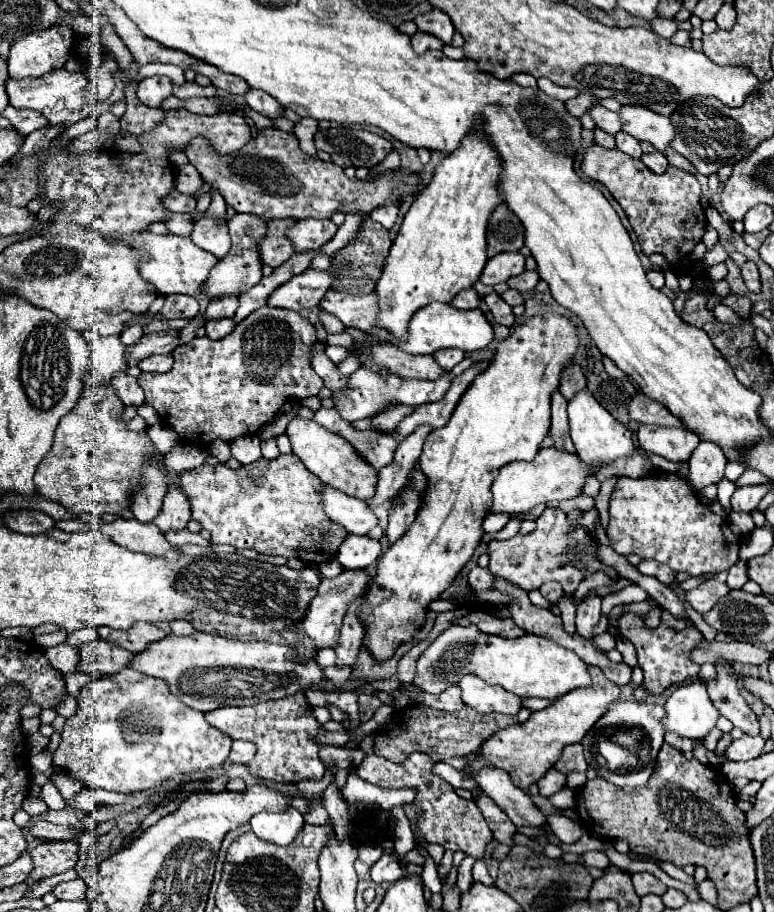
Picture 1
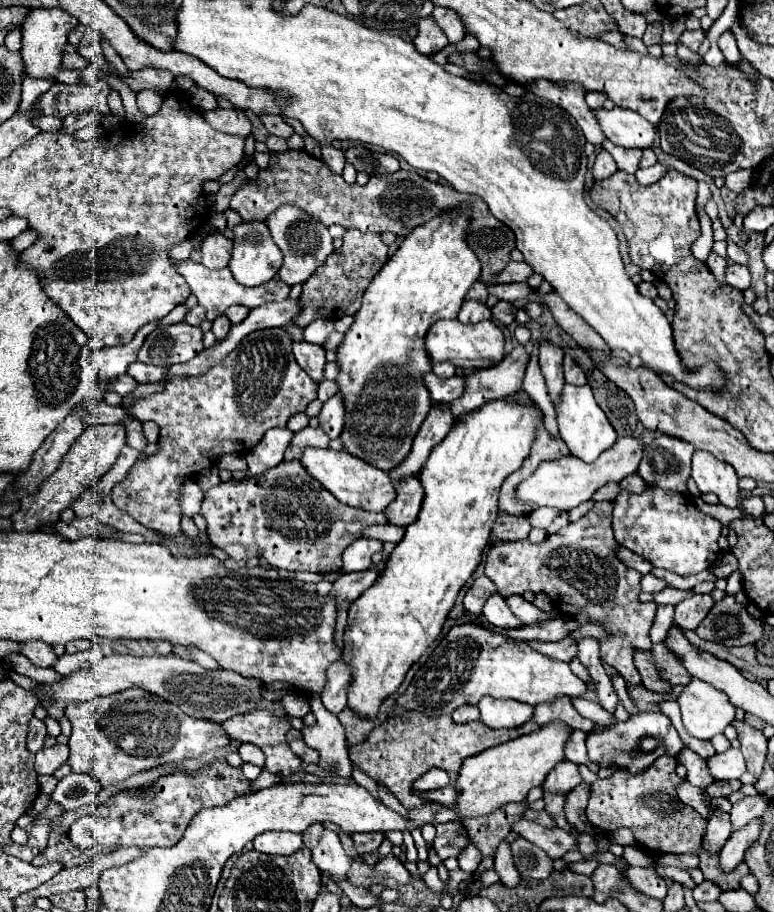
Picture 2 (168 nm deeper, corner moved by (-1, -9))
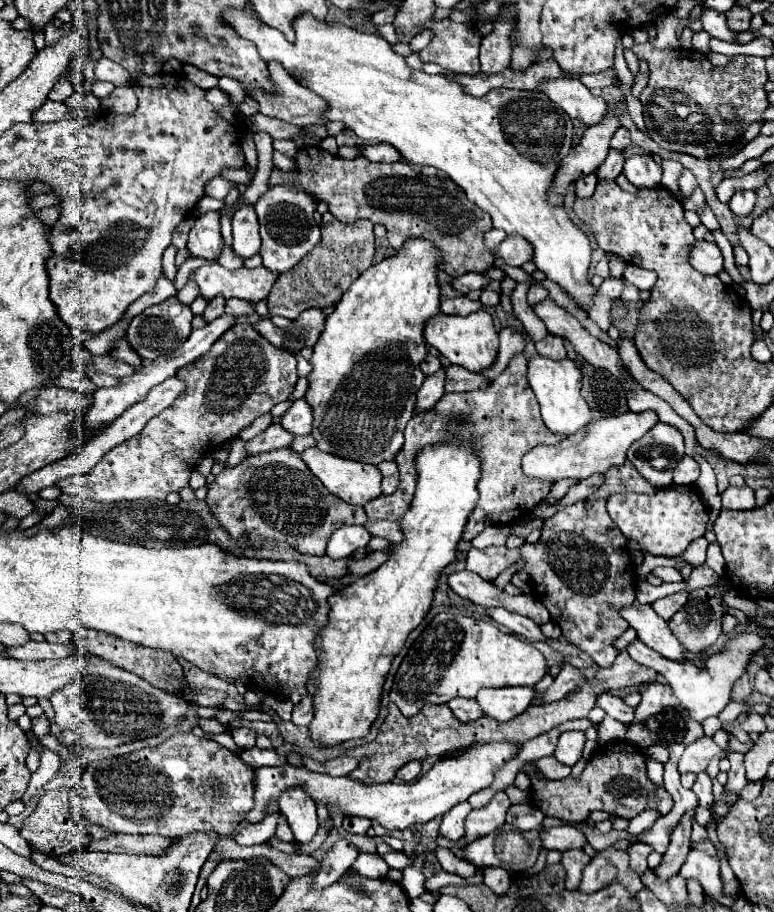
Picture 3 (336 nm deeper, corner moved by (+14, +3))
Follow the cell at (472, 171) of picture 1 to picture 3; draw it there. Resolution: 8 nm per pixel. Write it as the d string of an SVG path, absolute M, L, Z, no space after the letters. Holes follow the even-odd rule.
M409 239L405 243L405 247L401 249L401 253L397 251L393 257L369 267L365 273L361 273L353 285L345 291L345 295L341 297L339 305L335 307L335 311L327 317L325 321L325 333L321 333L317 345L313 347L313 357L311 357L311 365L313 371L309 373L307 381L309 381L309 389L305 393L305 401L309 401L309 407L313 409L313 431L311 435L315 437L315 447L331 453L331 455L339 455L345 459L353 459L353 461L361 461L361 463L371 463L377 465L381 461L391 461L395 459L395 455L399 453L399 449L403 447L403 431L407 421L413 417L415 411L415 395L421 387L421 383L425 381L425 375L419 369L419 363L427 357L427 345L425 345L425 337L423 337L423 329L425 329L425 321L429 321L431 317L435 317L439 313L439 285L437 285L437 271L439 271L439 251L425 239Z

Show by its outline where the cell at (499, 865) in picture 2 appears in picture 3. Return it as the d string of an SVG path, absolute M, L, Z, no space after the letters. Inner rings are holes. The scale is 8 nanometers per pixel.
M487 867L483 883L489 889L493 889L493 893L505 895L509 891L509 885L511 885L511 875L505 869L499 869L499 867Z

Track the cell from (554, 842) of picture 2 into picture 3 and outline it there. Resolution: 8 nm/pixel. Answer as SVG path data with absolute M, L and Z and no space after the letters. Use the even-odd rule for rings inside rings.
M553 827L547 833L541 835L543 847L545 849L557 849L557 851L567 851L567 849L583 849L587 839L579 829L573 827Z

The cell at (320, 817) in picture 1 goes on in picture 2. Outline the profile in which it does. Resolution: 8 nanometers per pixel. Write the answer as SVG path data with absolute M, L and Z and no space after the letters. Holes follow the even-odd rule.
M354 833L352 835L352 841L354 841L356 853L362 857L366 853L378 851L380 843L384 841L384 835L382 833Z

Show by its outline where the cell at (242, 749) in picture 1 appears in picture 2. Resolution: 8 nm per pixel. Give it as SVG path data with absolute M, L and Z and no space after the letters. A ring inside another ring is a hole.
M242 743L242 745L238 747L238 753L240 753L240 757L242 757L244 763L252 763L252 765L264 767L264 753L262 753L256 745L252 745L252 743Z

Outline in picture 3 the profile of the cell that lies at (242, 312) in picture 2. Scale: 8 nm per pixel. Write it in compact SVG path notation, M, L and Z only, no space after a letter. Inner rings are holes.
M227 299L225 311L233 317L249 317L255 313L254 305L242 299Z

